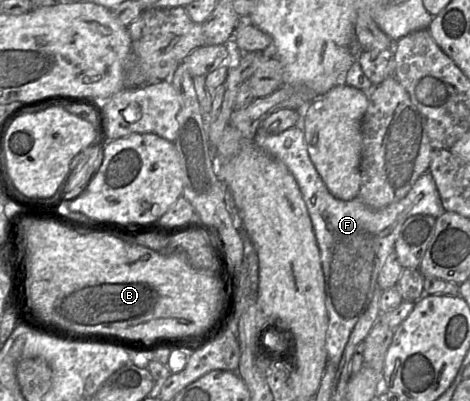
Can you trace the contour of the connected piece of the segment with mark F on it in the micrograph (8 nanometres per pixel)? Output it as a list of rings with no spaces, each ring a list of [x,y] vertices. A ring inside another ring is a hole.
[[[260,125],[254,141],[288,168],[306,204],[324,274],[328,364],[337,366],[352,329],[373,298],[380,269],[393,251],[403,223],[413,215],[424,214],[437,218],[445,211],[438,190],[432,176],[426,172],[415,181],[402,199],[386,207],[373,209],[358,196],[345,201],[335,198],[329,192],[309,157],[301,125],[275,135],[265,132]]]

